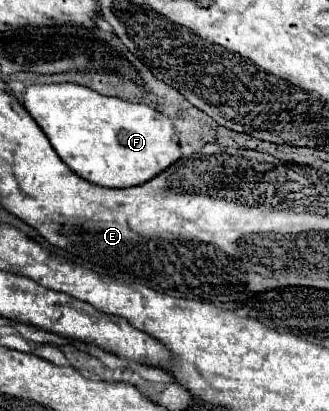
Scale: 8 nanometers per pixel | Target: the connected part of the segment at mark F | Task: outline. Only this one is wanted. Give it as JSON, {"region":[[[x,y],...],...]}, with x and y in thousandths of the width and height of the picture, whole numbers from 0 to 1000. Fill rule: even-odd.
{"region":[[[176,202],[176,207],[91,207],[79,226],[67,231],[67,251],[79,270],[103,285],[103,294],[128,309],[140,333],[152,338],[158,358],[182,377],[182,387],[243,431],[255,431],[274,445],[292,445],[304,455],[413,455],[444,445],[450,436],[474,431],[498,411],[511,411],[523,397],[535,397],[553,382],[547,353],[535,343],[535,314],[523,294],[450,260],[419,251],[389,251],[353,236],[316,236],[280,217],[255,217],[243,207],[219,202]]]}

